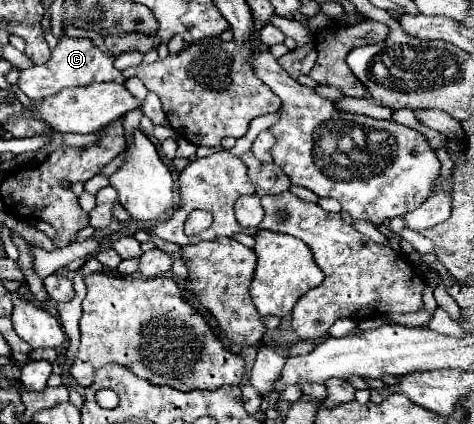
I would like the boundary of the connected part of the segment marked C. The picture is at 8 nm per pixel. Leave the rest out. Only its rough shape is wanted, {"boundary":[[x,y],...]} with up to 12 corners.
{"boundary":[[61,36],[45,64],[21,70],[33,100],[69,86],[125,82],[91,38]]}

